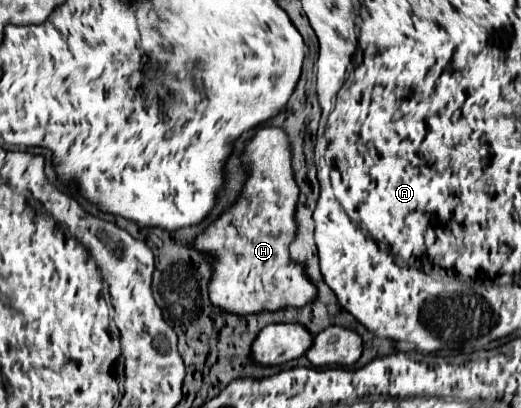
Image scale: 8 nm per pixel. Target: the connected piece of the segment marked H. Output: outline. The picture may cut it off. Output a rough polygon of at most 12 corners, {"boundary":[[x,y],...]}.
{"boundary":[[260,126],[240,198],[192,242],[210,302],[240,318],[318,290],[290,260],[288,138]]}

